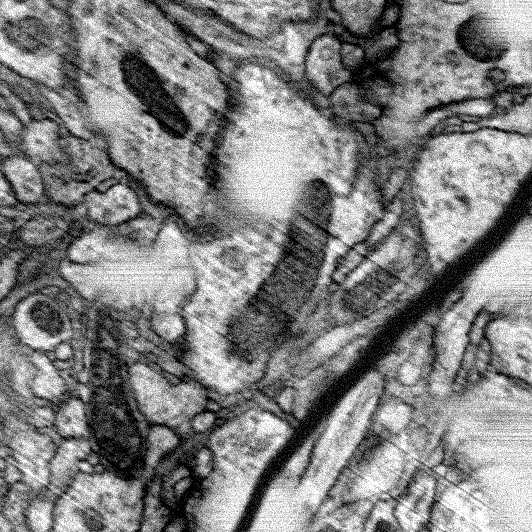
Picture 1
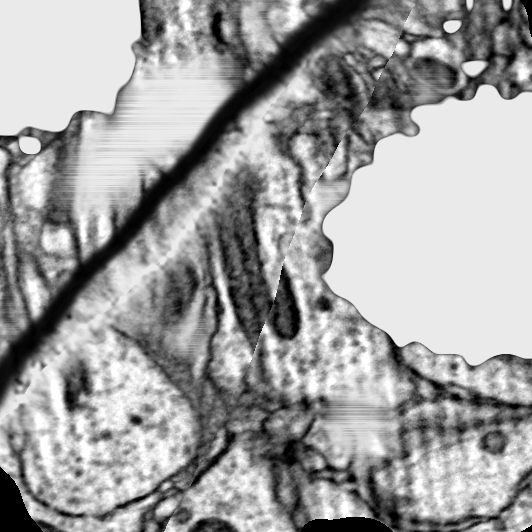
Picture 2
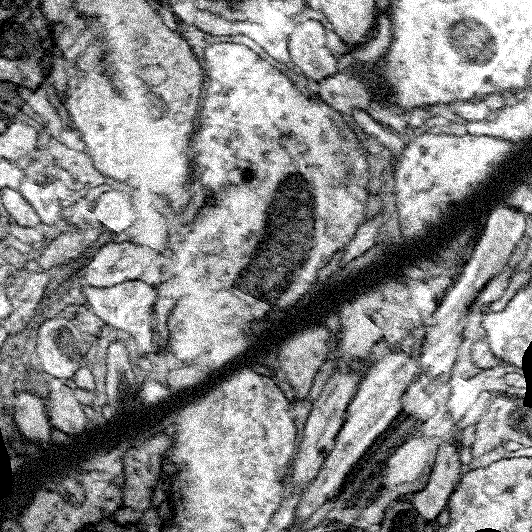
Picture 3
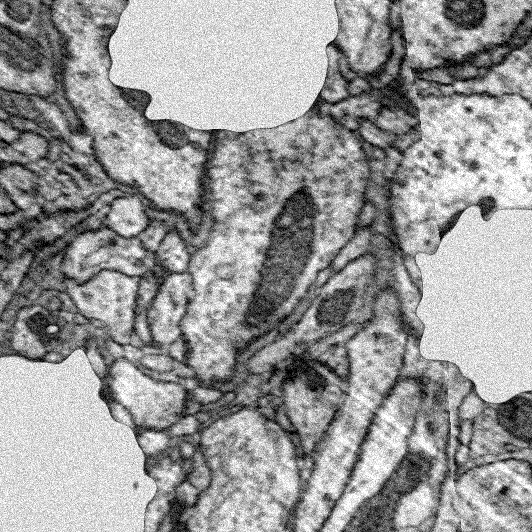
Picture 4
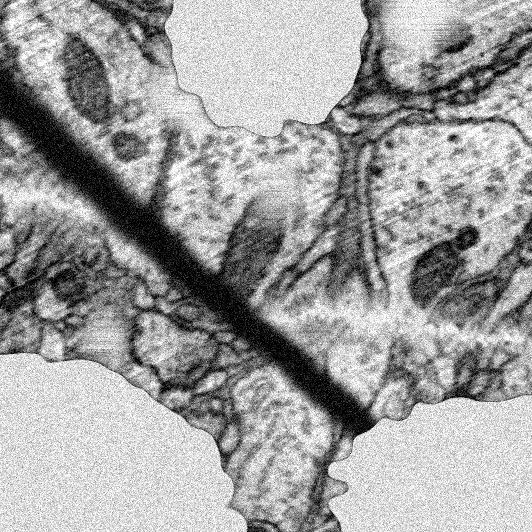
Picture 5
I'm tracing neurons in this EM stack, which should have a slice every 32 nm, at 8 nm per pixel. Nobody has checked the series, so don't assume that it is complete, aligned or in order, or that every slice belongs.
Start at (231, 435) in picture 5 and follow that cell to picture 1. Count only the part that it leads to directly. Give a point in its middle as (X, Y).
(202, 459)

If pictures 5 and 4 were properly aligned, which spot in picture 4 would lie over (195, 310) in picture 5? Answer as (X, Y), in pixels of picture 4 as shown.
(160, 360)

